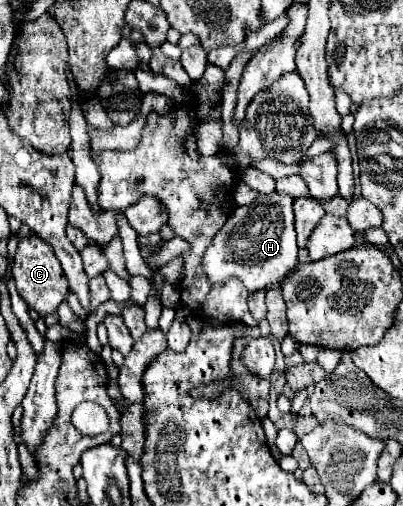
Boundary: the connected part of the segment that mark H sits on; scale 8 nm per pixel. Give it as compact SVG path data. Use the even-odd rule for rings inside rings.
M274 193L270 197L258 197L252 205L242 207L242 227L226 227L226 239L220 243L212 243L202 257L202 271L208 277L210 285L224 285L228 279L236 277L244 283L250 293L262 291L268 285L276 285L290 277L298 265L298 245L294 231L294 213L292 213L292 197Z

